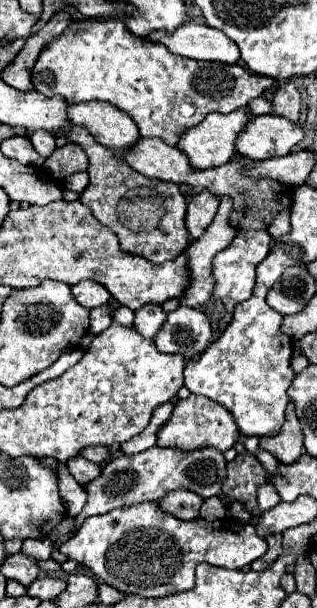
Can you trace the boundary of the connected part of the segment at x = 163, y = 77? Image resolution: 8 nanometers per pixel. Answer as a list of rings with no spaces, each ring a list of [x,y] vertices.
[[[88,20],[88,28],[80,32],[70,26],[40,52],[32,82],[44,96],[58,94],[68,104],[80,104],[92,98],[110,102],[138,124],[140,134],[164,138],[166,144],[176,144],[208,112],[230,114],[275,84],[271,78],[250,74],[240,64],[198,62],[170,54],[166,46],[134,36],[120,20]]]

